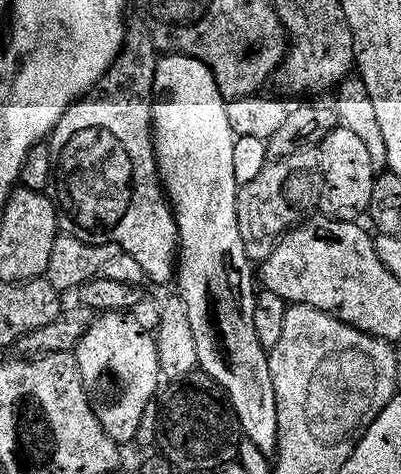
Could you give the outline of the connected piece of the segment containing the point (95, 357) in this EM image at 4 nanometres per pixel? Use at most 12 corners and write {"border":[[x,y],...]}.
{"border":[[97,317],[74,357],[102,428],[131,443],[161,389],[155,337]]}

